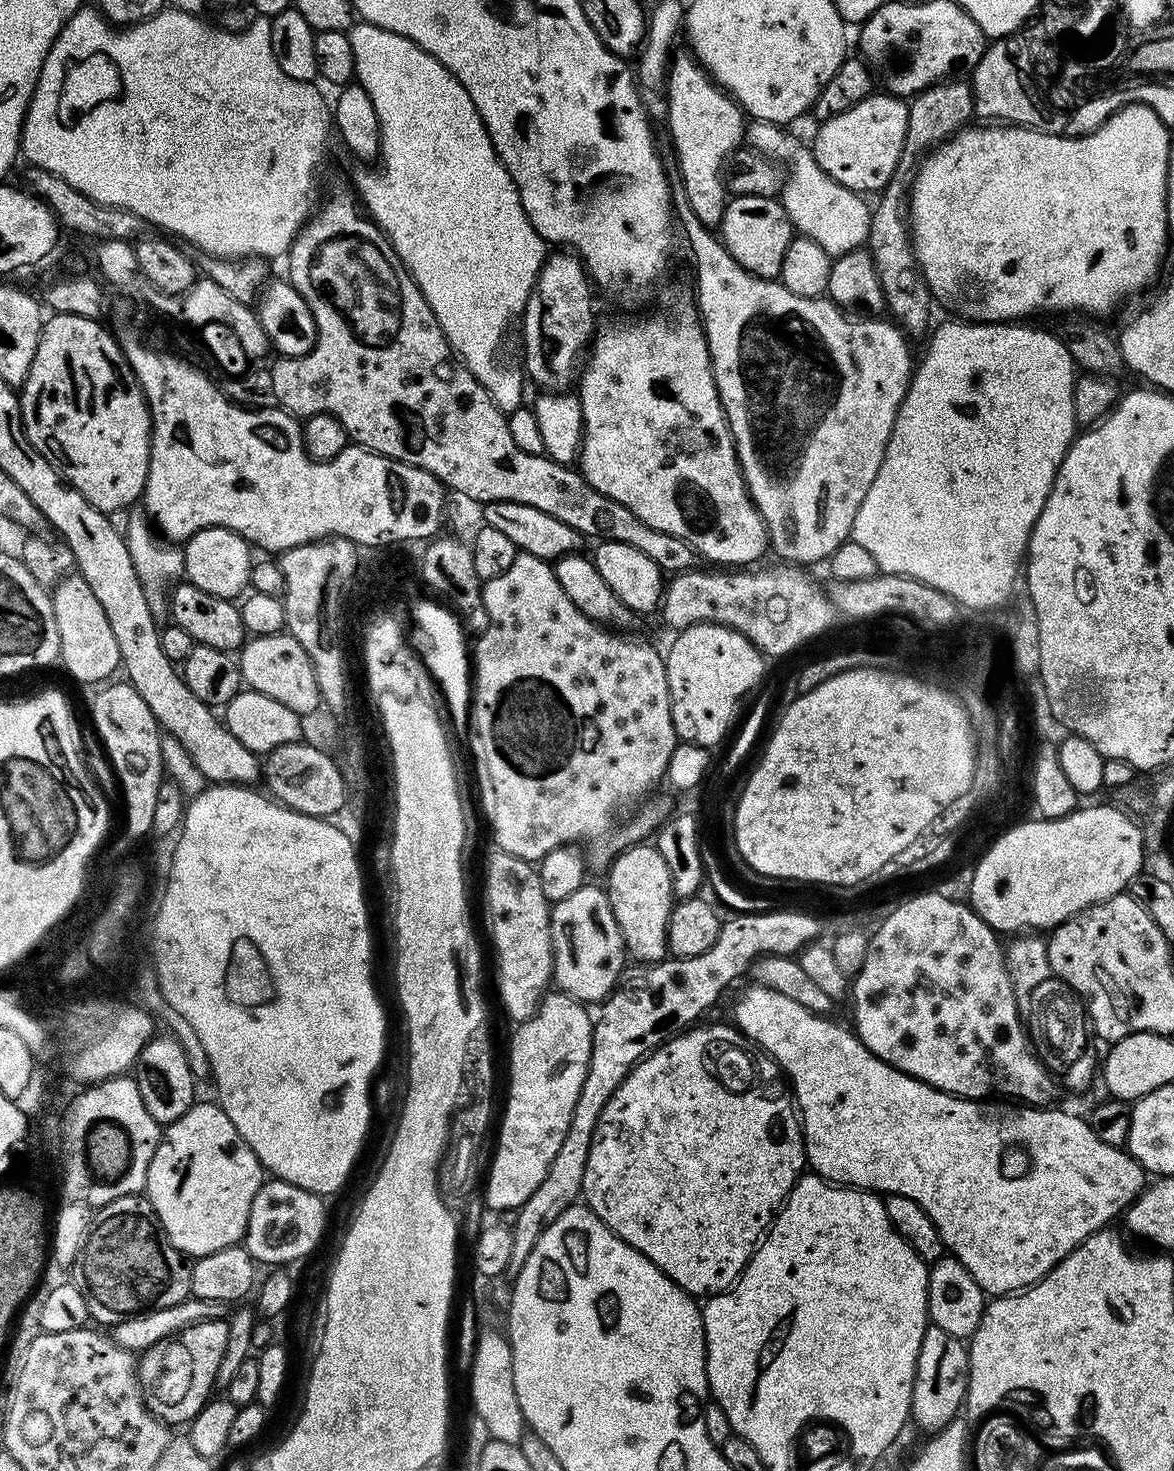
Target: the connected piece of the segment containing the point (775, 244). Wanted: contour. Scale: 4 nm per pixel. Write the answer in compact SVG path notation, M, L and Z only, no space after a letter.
M732 196L720 219L718 236L729 257L738 262L738 266L763 280L775 280L782 270L782 258L786 258L786 250L794 238L794 229L779 199L771 196Z

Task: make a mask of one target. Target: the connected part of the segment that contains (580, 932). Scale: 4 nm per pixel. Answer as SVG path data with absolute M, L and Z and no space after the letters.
M588 882L574 894L570 894L570 898L563 901L562 908L568 919L568 948L572 951L572 968L576 971L576 984L581 992L579 995L589 996L595 1002L603 1002L621 983L620 975L628 964L628 956L630 957L628 939L612 909L609 893Z

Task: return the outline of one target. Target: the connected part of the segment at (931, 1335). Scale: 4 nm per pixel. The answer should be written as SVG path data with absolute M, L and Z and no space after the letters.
M930 1326L924 1331L922 1346L912 1387L911 1423L927 1434L935 1434L961 1415L968 1394L968 1348L965 1341L946 1334L946 1330Z

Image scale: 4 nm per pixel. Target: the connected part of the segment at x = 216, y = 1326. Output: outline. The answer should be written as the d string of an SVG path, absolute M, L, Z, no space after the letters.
M203 1320L147 1348L138 1360L144 1405L169 1426L187 1425L213 1395L212 1383L222 1372L227 1345L228 1324L224 1320Z

